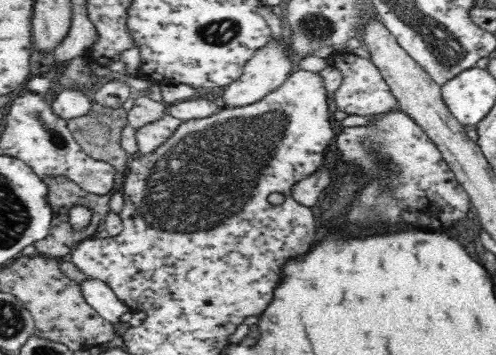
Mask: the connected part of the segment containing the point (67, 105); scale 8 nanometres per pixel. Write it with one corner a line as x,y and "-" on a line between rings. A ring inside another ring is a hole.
59,89
50,99
53,113
70,122
72,119
82,118
91,112
92,100
83,89

